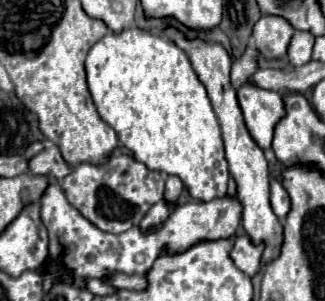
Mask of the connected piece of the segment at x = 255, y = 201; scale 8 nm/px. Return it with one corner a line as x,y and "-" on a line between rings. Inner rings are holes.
168,26
162,34
170,40
174,40
186,52
194,72
198,74
200,82
208,90
208,98
214,106
214,112
216,112
220,128
222,128
222,140
224,140
224,148
226,148
228,168
230,168
230,172
238,184
238,198
244,206
242,224
244,224
244,228
246,228
246,232
254,244
260,244
260,242
266,244
266,250
264,250
264,264
266,264
268,260
272,260
272,256
278,256
278,252
280,252
282,224
278,222
276,214
272,212
270,200
268,200
268,194
270,194
270,190
268,190
268,162
264,158
262,148
248,134
248,128
242,120
242,112
240,112
240,106
236,100
236,92
230,86
230,64
232,64
232,60
220,44
210,44
202,38
186,38
186,34
174,26

